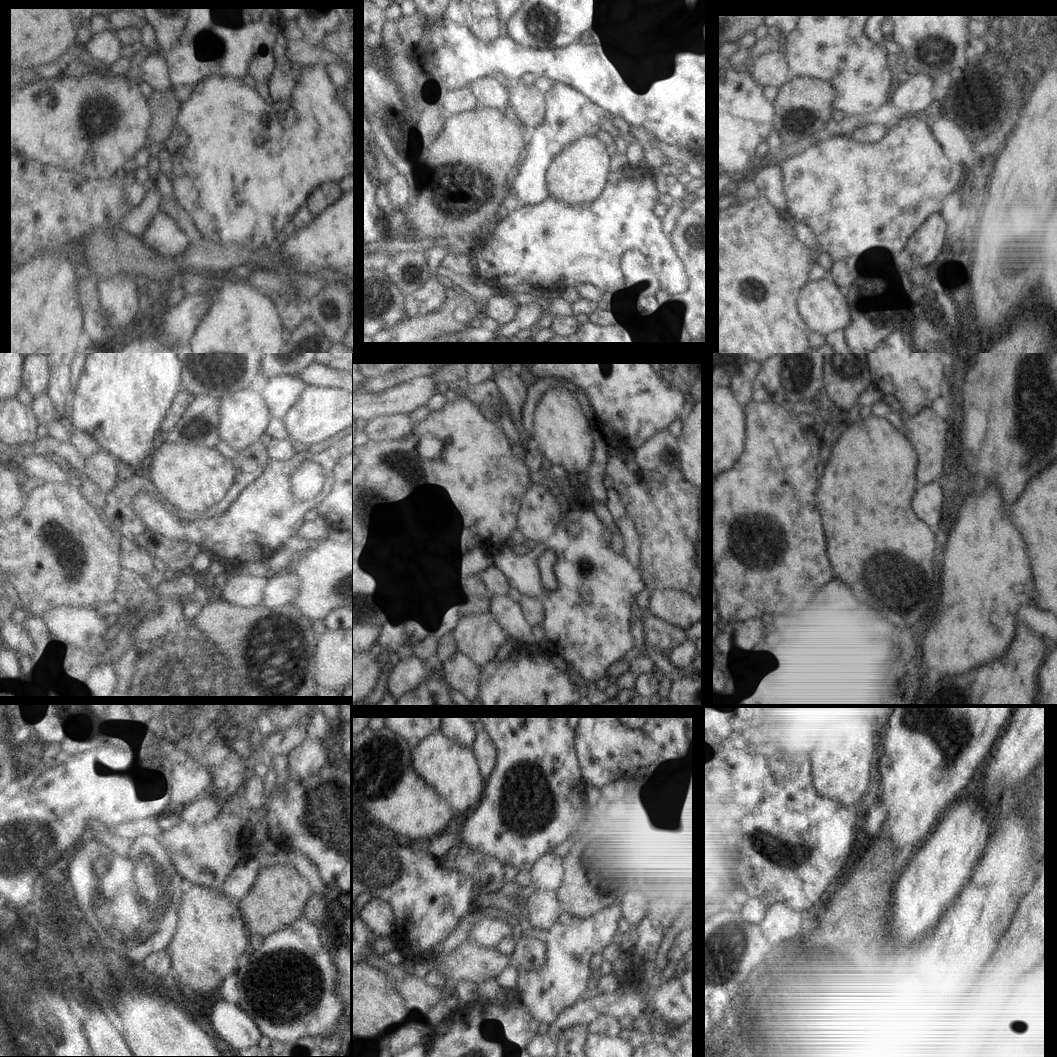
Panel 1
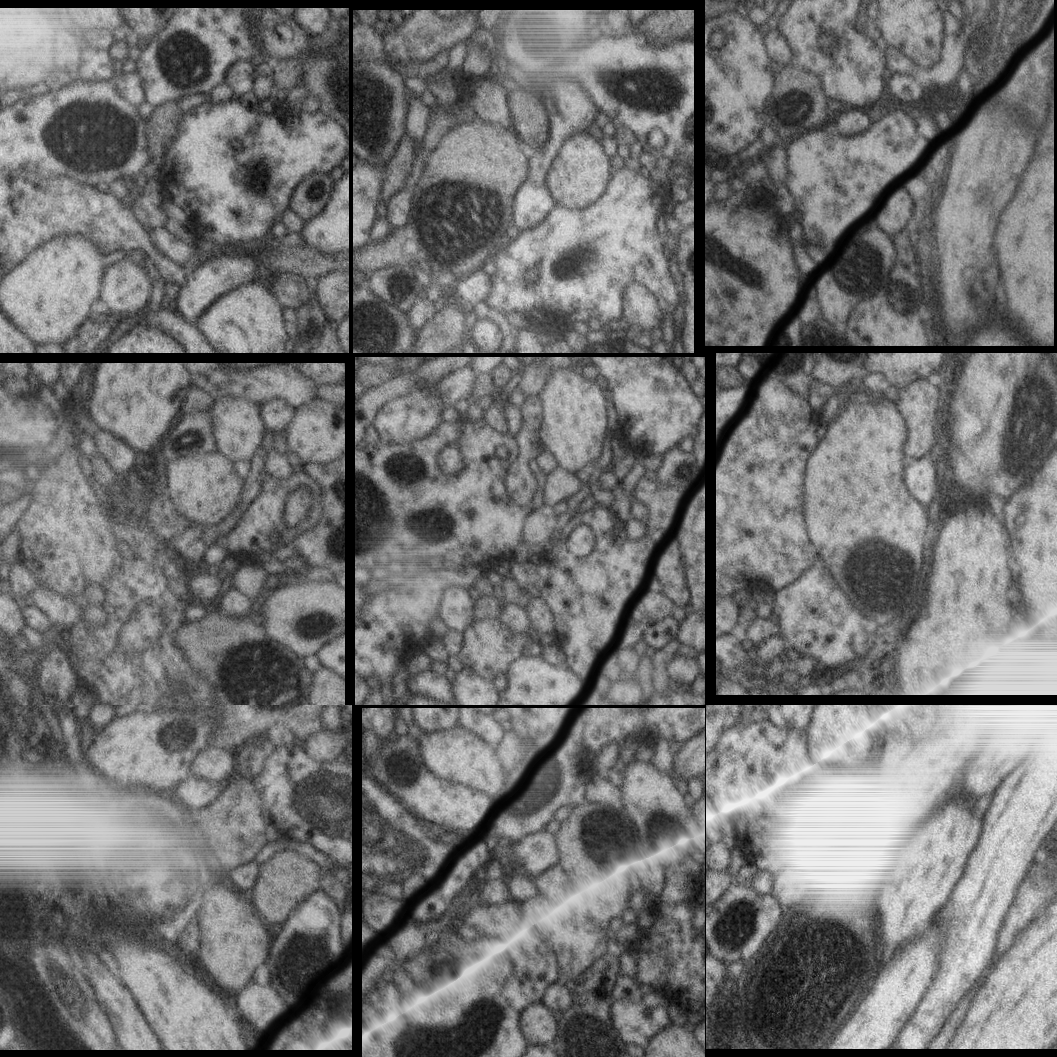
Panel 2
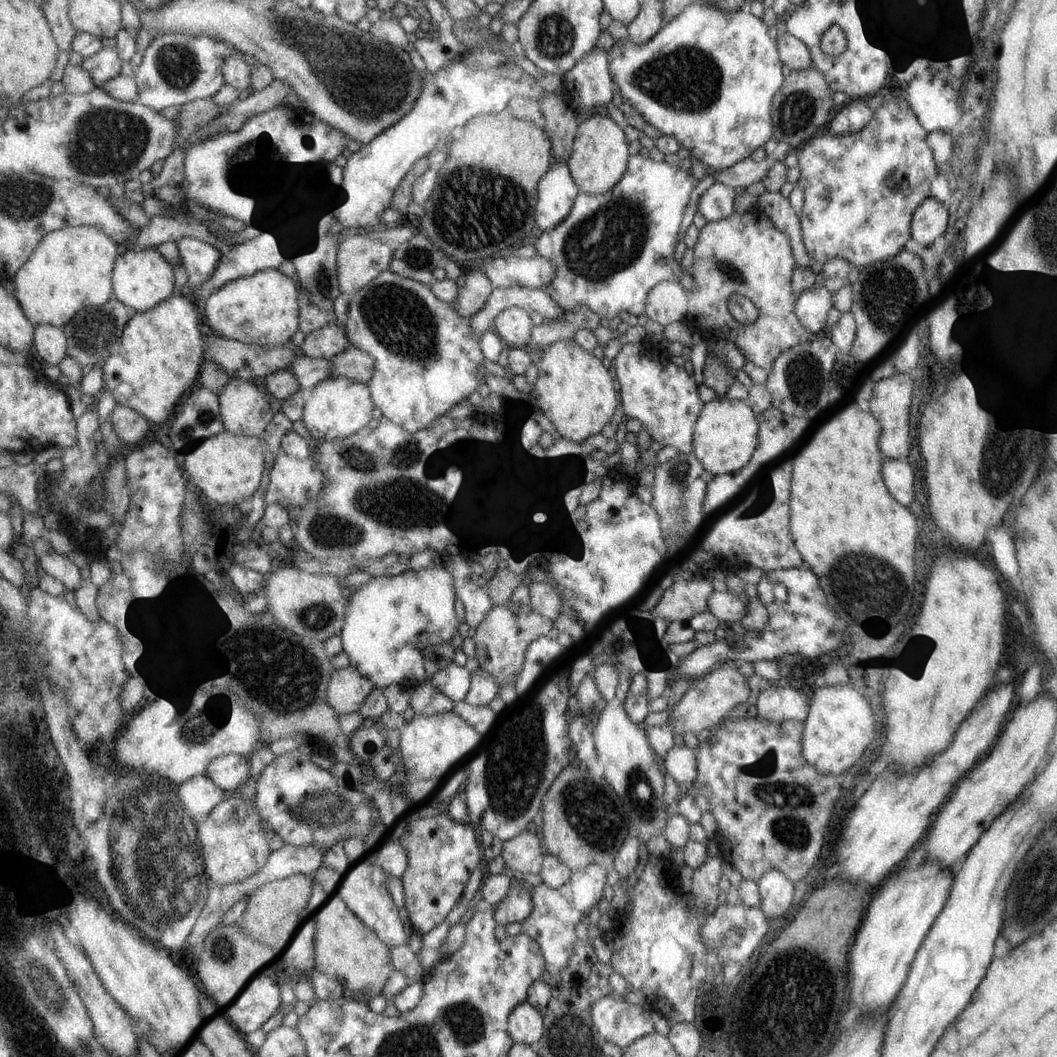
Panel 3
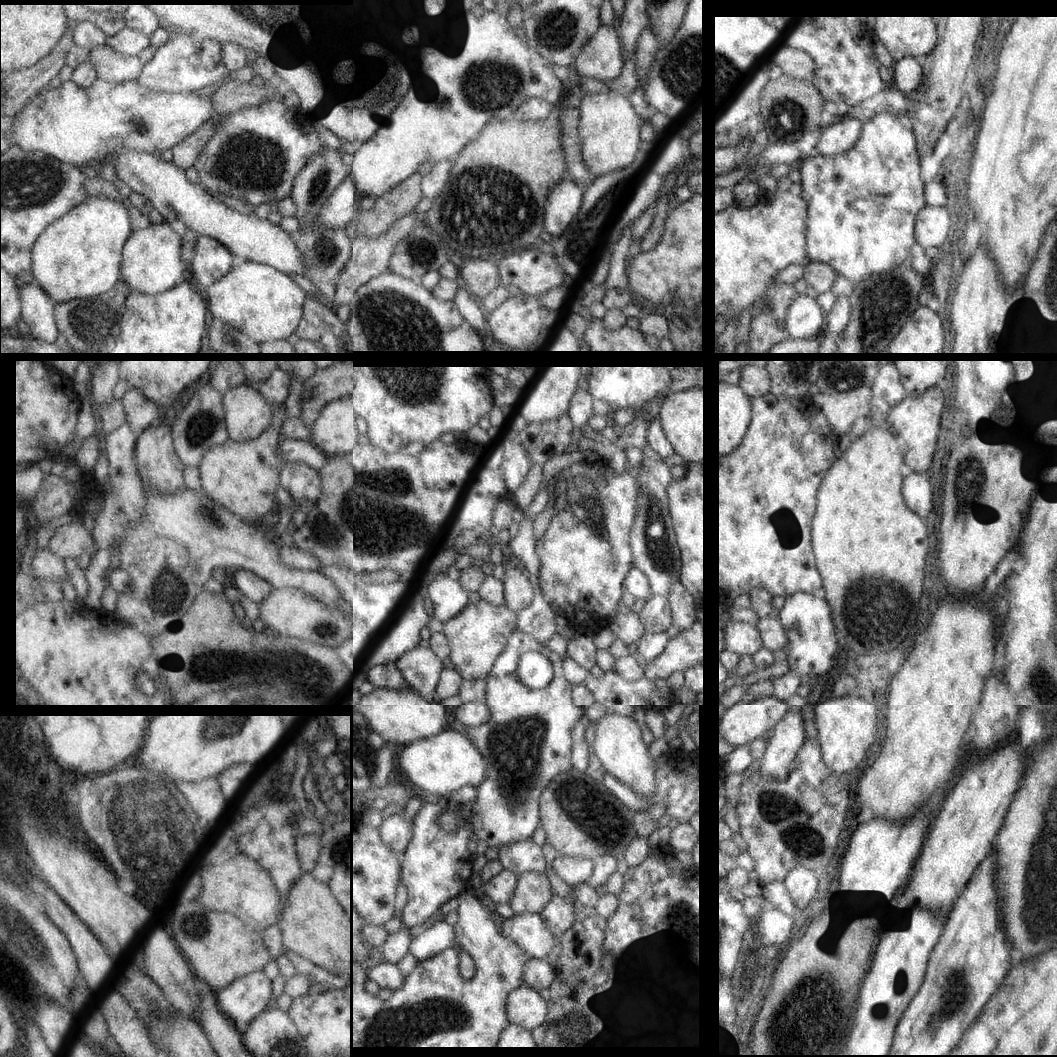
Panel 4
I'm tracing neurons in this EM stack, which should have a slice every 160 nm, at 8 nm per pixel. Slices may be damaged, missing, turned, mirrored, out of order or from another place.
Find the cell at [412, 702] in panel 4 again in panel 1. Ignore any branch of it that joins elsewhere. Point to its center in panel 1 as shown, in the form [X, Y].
[456, 772]

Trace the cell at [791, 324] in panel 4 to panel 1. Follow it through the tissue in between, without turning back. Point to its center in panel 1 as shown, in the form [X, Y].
[824, 309]

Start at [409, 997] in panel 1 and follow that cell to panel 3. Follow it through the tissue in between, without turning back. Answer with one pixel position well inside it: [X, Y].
[364, 886]

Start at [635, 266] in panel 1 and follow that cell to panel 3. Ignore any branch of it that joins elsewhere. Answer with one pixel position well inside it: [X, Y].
[744, 254]

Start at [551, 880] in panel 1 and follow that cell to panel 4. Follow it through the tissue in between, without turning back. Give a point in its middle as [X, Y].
[524, 858]

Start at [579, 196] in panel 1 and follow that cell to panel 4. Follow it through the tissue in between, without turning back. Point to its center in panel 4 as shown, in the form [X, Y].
[610, 127]

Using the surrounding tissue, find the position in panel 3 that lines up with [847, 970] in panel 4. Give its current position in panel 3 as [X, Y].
[822, 975]

